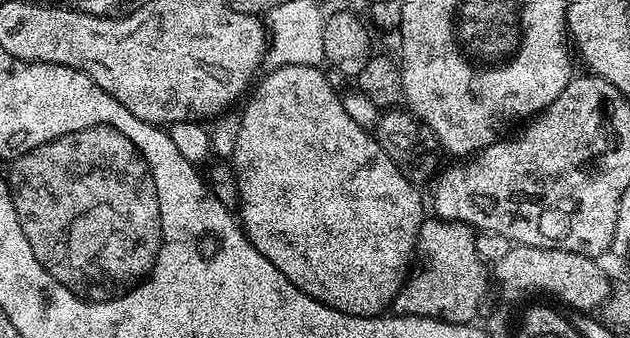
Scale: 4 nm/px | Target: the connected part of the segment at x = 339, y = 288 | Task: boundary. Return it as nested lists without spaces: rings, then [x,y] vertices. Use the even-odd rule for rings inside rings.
[[[278,66],[262,80],[253,99],[246,106],[241,116],[241,127],[237,130],[237,139],[233,142],[231,159],[233,175],[237,177],[237,187],[241,196],[239,221],[245,235],[249,237],[249,242],[255,244],[255,248],[263,252],[263,256],[267,256],[267,260],[271,260],[271,264],[275,264],[275,268],[279,268],[279,272],[283,272],[283,276],[287,276],[287,280],[295,284],[295,288],[307,292],[307,296],[344,314],[376,318],[384,315],[392,307],[393,297],[405,283],[405,276],[413,260],[419,228],[427,217],[427,206],[426,203],[425,206],[421,203],[420,192],[409,183],[410,175],[393,162],[391,156],[387,156],[387,152],[383,152],[376,137],[365,126],[360,126],[351,116],[347,116],[347,111],[341,103],[342,95],[329,83],[329,78],[323,71],[324,69],[316,66]]]

